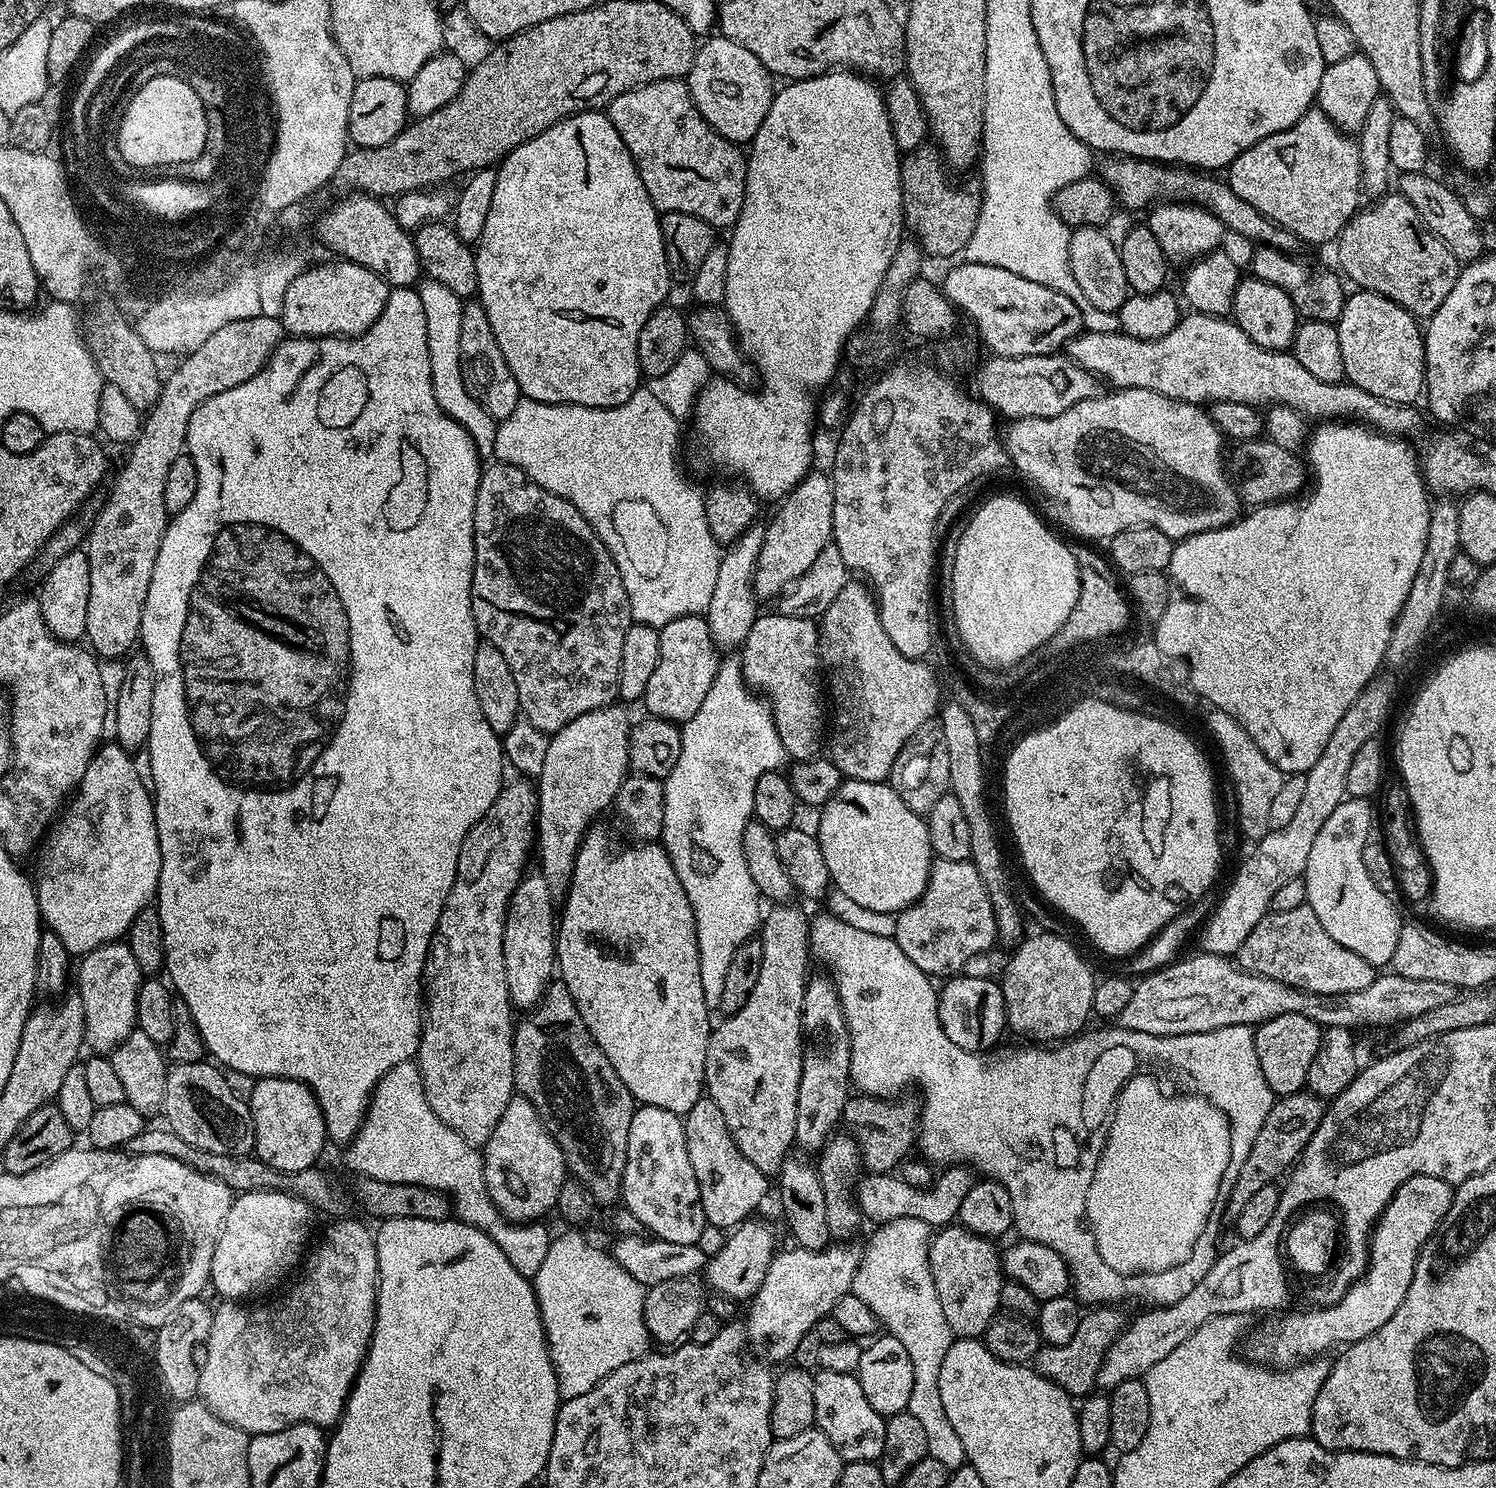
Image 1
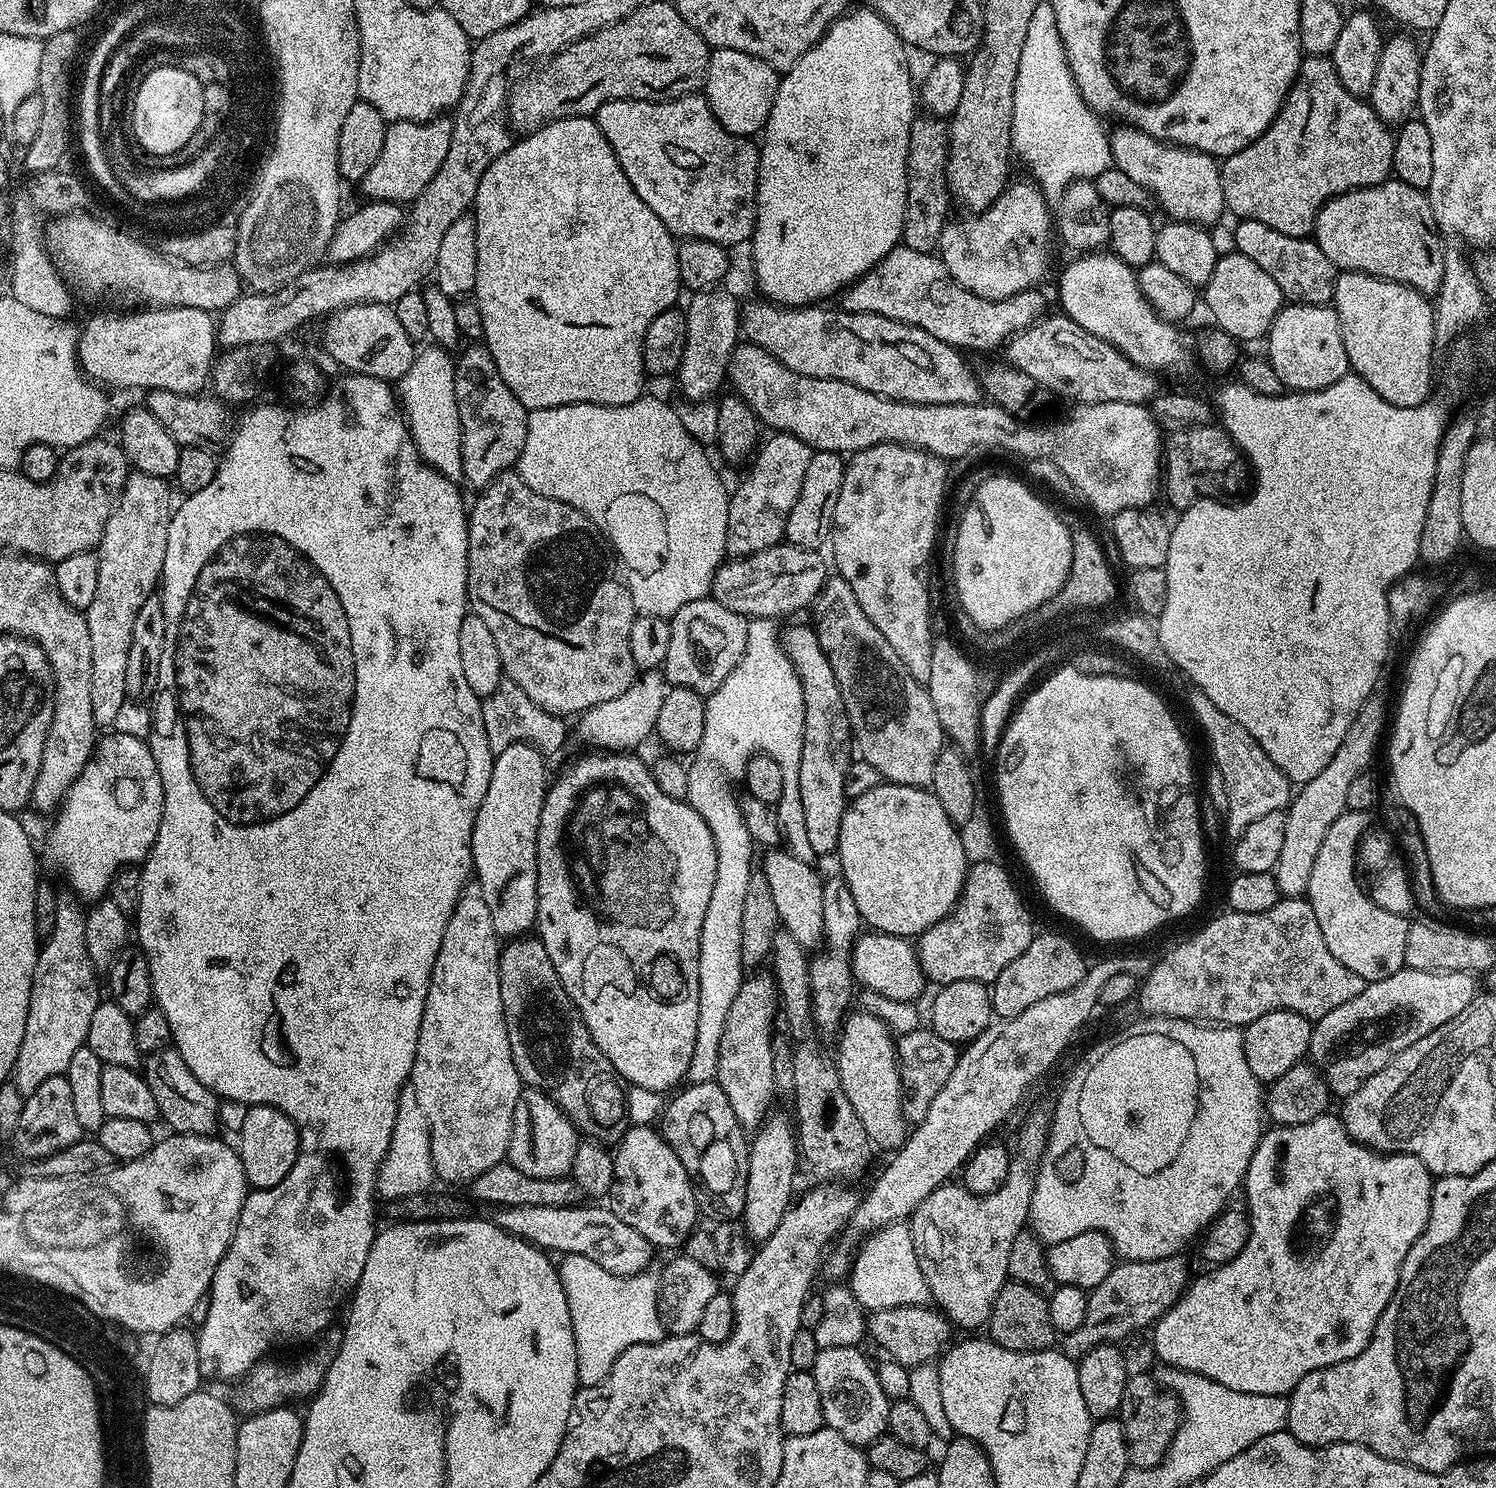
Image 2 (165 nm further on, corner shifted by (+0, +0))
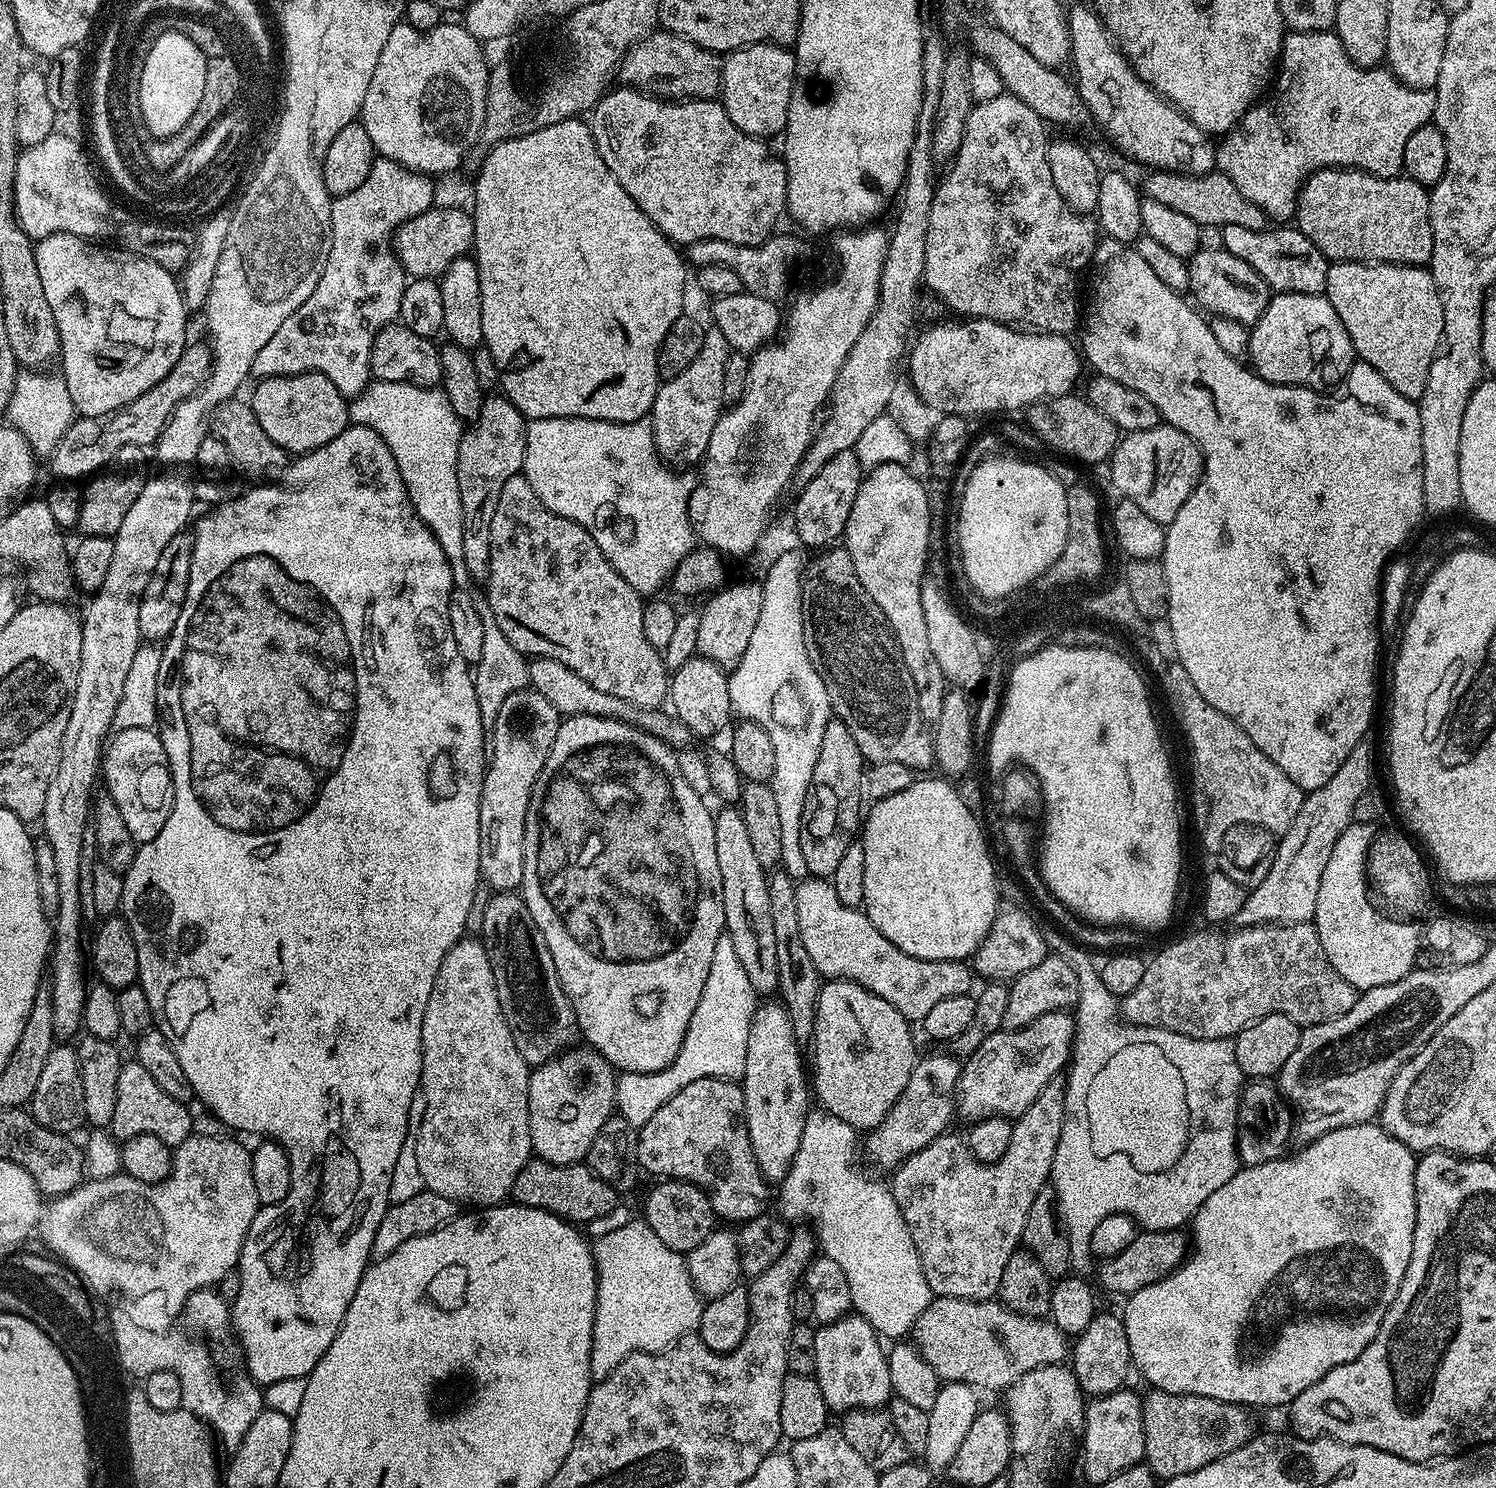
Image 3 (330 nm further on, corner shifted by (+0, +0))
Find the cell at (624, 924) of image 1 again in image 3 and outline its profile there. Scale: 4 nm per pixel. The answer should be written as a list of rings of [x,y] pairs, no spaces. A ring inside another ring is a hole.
[[[569,716],[561,719],[560,729],[554,738],[554,746],[550,746],[550,754],[534,782],[534,790],[530,794],[530,806],[526,810],[526,846],[524,847],[524,869],[520,888],[526,906],[530,910],[530,918],[542,930],[542,938],[546,938],[546,950],[550,950],[550,958],[554,958],[554,970],[558,970],[558,982],[562,982],[562,990],[572,1003],[576,1021],[580,1027],[580,1036],[585,1040],[587,1047],[600,1052],[612,1063],[612,1067],[620,1072],[661,1072],[670,1062],[678,1058],[678,1050],[682,1050],[682,1042],[686,1038],[686,1030],[690,1026],[690,1018],[694,1014],[694,1006],[698,1006],[698,998],[702,998],[702,986],[706,986],[706,974],[710,974],[710,961],[714,959],[714,946],[718,946],[718,938],[725,935],[724,907],[722,906],[722,870],[718,870],[718,850],[714,847],[714,812],[708,809],[705,797],[698,793],[686,782],[682,770],[678,766],[678,755],[672,745],[662,738],[650,734],[646,730],[627,724],[625,720],[611,720],[597,716]]]

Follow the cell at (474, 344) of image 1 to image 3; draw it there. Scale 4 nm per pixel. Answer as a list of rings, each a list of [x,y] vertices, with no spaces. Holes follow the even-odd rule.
[[[492,394],[487,397],[482,406],[482,410],[478,414],[478,418],[471,421],[470,427],[472,428],[463,433],[460,438],[460,445],[458,446],[458,490],[462,494],[462,514],[463,514],[463,526],[462,526],[462,552],[463,561],[466,563],[466,574],[469,577],[473,577],[480,582],[487,581],[489,576],[489,556],[490,556],[490,531],[491,523],[494,522],[494,515],[498,510],[498,498],[502,494],[502,486],[506,486],[506,482],[510,482],[510,478],[521,475],[524,459],[526,458],[526,438],[528,437],[528,420],[524,415],[517,410],[516,407],[510,403],[507,396],[503,394]]]

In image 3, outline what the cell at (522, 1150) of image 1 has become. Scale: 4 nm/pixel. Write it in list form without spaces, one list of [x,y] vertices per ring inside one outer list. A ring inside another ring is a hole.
[[[573,1046],[545,1064],[535,1065],[528,1078],[533,1153],[551,1164],[581,1163],[594,1146],[598,1130],[614,1115],[617,1075],[603,1054],[587,1046]]]

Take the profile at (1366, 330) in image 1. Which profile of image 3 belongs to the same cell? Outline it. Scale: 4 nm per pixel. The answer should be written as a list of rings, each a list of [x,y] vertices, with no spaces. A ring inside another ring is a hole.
[[[1332,262],[1323,295],[1342,318],[1353,353],[1374,366],[1398,394],[1419,402],[1442,338],[1442,298],[1431,271],[1411,264]]]

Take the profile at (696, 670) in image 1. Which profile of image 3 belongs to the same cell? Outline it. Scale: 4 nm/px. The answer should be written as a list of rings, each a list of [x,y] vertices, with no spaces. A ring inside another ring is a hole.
[[[744,580],[733,588],[724,586],[715,594],[707,597],[708,605],[702,608],[698,622],[697,653],[714,661],[719,668],[731,670],[746,654],[746,646],[750,646],[750,637],[754,634],[754,626],[758,626],[758,614],[762,614],[763,583]]]

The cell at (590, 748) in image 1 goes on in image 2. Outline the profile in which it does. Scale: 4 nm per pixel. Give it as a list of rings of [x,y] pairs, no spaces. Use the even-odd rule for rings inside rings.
[[[641,671],[626,694],[618,694],[618,698],[610,698],[610,702],[602,702],[582,713],[578,720],[580,725],[574,728],[575,735],[577,732],[592,750],[622,753],[636,750],[647,736],[653,735],[662,710],[662,698],[666,698],[669,687],[663,671]]]

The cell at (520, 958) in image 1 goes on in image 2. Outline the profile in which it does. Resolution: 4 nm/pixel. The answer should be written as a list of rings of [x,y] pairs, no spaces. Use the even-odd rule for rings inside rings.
[[[533,744],[506,746],[506,750],[495,753],[490,774],[490,786],[486,790],[486,798],[482,802],[482,806],[478,806],[478,814],[474,818],[474,830],[472,831],[474,880],[480,889],[482,898],[486,898],[486,906],[490,909],[490,918],[494,918],[494,930],[496,935],[501,938],[519,938],[531,933],[536,927],[536,915],[538,914],[538,822],[542,818],[544,794],[548,791],[550,783],[550,775],[548,776],[548,768],[544,765],[544,760],[546,760],[545,753],[539,752]]]

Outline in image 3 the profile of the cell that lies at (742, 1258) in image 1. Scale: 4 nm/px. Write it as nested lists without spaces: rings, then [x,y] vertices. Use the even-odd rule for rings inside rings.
[[[779,999],[765,1000],[768,1000],[765,1004],[764,1001],[757,1003],[756,1012],[752,1015],[750,1022],[750,1038],[746,1038],[746,1066],[742,1077],[744,1117],[750,1134],[750,1146],[754,1150],[754,1158],[758,1162],[758,1170],[762,1170],[765,1180],[779,1182],[786,1178],[786,1174],[794,1162],[798,1142],[802,1142],[802,1130],[809,1119],[810,1080],[806,1075],[805,1057],[804,1060],[800,1057],[802,1045],[796,1040],[794,1026],[790,1024],[790,1014]]]

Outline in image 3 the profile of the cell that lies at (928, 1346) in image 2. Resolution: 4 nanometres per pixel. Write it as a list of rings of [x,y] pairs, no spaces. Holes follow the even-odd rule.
[[[935,1297],[922,1310],[910,1340],[941,1381],[971,1384],[977,1390],[989,1388],[997,1393],[1035,1368],[1063,1365],[1070,1356],[1069,1337],[1051,1319],[1023,1316],[995,1299]]]

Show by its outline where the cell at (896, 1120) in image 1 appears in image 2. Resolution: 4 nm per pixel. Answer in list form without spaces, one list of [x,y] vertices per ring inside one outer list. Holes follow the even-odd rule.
[[[919,1026],[909,1032],[899,1033],[896,1040],[896,1059],[900,1066],[900,1089],[904,1092],[904,1119],[915,1126],[926,1118],[926,1110],[930,1110],[930,1102],[938,1095],[938,1090],[946,1086],[950,1074],[954,1074],[957,1045],[946,1042],[946,1038],[938,1038],[931,1027]]]

